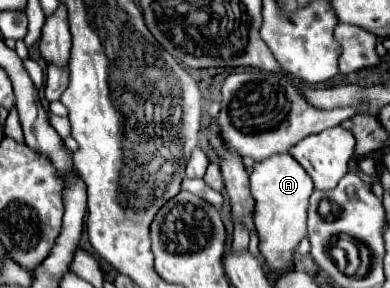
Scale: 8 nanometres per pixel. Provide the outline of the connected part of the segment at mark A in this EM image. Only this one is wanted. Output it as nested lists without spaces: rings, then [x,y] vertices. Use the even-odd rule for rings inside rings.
[[[275,154],[267,160],[261,160],[253,166],[249,176],[251,180],[251,194],[255,198],[255,226],[259,232],[259,250],[269,268],[287,272],[291,266],[291,256],[301,238],[305,236],[305,222],[307,222],[307,208],[309,196],[313,194],[313,180],[303,170],[299,162],[291,158],[291,154]]]

